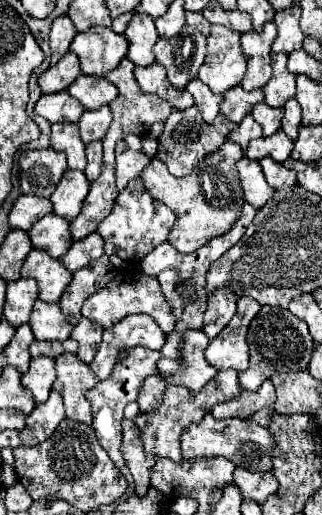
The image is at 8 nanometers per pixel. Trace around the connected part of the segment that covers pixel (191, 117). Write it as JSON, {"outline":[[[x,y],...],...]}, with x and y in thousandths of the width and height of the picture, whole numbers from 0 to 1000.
{"outline":[[[590,208],[590,212],[571,212],[571,216],[534,216],[528,227],[516,231],[516,243],[509,243],[509,254],[503,262],[491,266],[491,293],[484,293],[484,305],[516,317],[522,332],[547,344],[578,344],[596,336],[602,320],[634,309],[646,297],[665,297],[714,262],[714,254],[727,254],[739,243],[720,239],[708,227],[689,227],[677,223],[665,231],[665,239],[634,239],[615,212],[609,208]]]}

